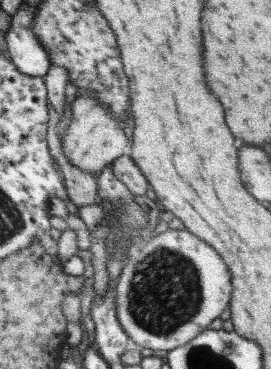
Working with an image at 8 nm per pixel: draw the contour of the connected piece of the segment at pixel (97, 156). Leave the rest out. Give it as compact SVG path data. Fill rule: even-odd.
M93 90L83 92L87 94L80 95L71 106L73 117L71 117L71 122L61 141L63 142L63 152L65 152L65 156L69 158L69 162L73 162L75 166L85 171L101 173L105 167L129 152L129 137L127 137L127 133L123 131L123 126L121 126L121 122L119 122L119 118L113 116L111 108L104 107L102 101L98 99L97 96L91 94Z

